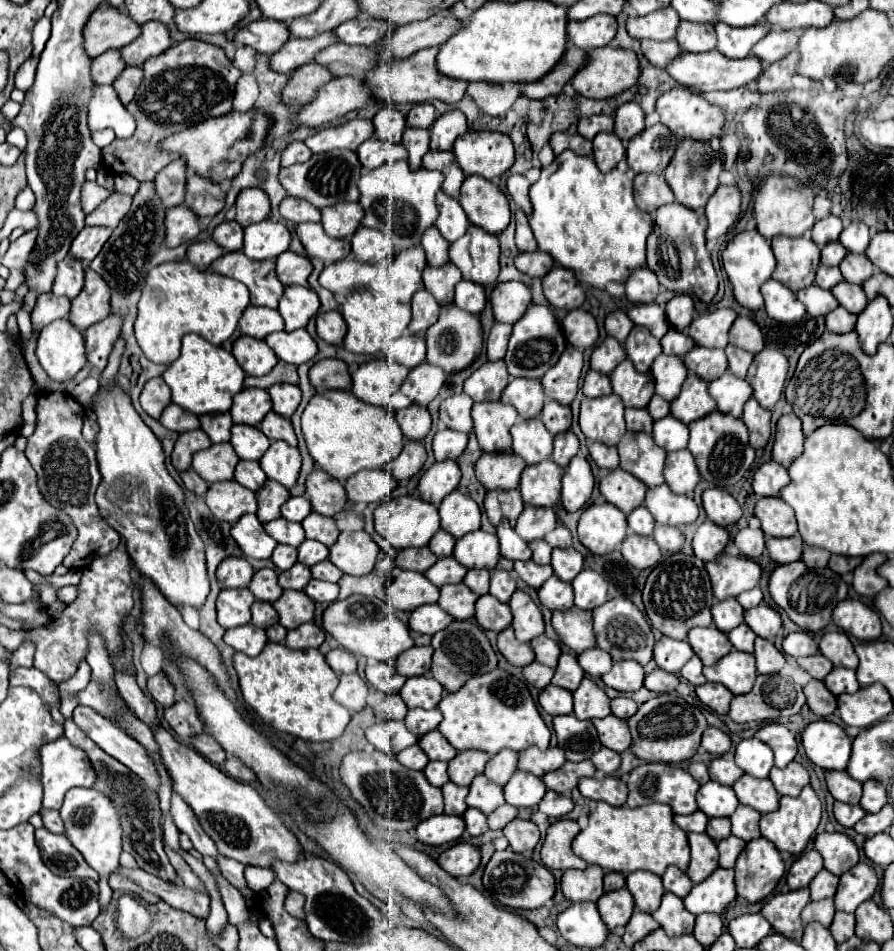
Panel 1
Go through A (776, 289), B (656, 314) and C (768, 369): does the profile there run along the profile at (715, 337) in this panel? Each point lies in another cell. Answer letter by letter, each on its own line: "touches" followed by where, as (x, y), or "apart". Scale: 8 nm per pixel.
A: apart
B: apart
C: apart

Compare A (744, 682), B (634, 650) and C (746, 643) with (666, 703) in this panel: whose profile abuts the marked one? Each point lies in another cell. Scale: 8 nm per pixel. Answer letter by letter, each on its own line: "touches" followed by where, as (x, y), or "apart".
A: apart
B: apart
C: apart

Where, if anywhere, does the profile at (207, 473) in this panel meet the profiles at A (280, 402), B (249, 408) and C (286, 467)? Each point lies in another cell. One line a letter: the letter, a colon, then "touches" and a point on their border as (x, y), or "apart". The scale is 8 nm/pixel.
A: apart
B: apart
C: apart

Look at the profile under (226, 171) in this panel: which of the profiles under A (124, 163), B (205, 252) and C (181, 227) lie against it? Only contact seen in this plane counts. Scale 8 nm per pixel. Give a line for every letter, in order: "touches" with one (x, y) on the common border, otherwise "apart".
A: touches (186, 128)
B: apart
C: apart

